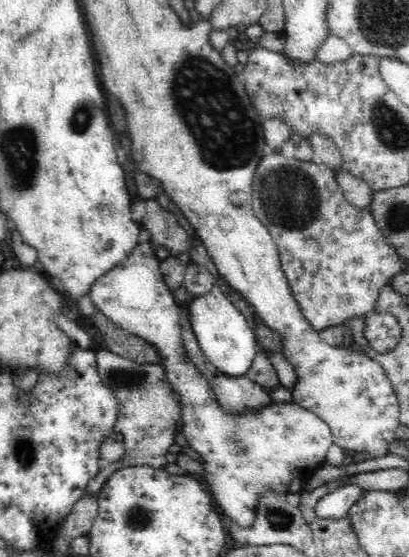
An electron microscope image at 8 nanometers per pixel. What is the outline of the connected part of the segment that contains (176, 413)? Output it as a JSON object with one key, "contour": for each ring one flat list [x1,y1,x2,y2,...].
{"contour":[[107,348,95,352,97,368,101,372,101,380,105,386,109,386,117,398,119,398,119,418,115,424,115,432,123,434,123,448,125,456,119,462,107,464,93,476,89,482,89,488,83,494,99,494,105,482,111,478,113,472,129,466,153,466,163,468,167,464,165,454,171,444,175,444,175,434,179,432,181,424,181,400,171,390,169,382,165,380,165,370,161,364,139,364,133,360,127,360]]}

